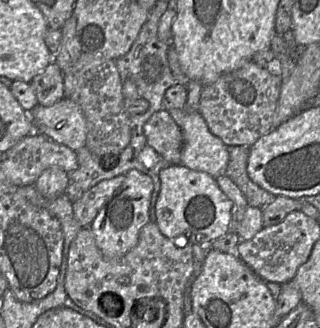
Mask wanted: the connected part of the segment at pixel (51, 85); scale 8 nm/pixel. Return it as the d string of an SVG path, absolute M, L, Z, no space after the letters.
M51 61L42 72L34 76L30 85L37 104L41 106L51 106L65 97L62 71L55 61Z

